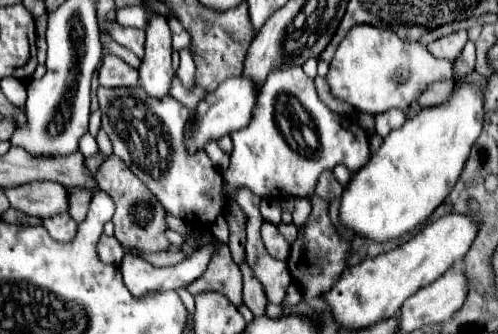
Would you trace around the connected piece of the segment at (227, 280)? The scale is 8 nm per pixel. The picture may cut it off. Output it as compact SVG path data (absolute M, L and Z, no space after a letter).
M226 244L218 246L206 272L194 282L190 282L186 290L190 294L214 290L214 292L224 294L234 306L242 304L242 274L240 274L238 264L232 260L230 248Z

